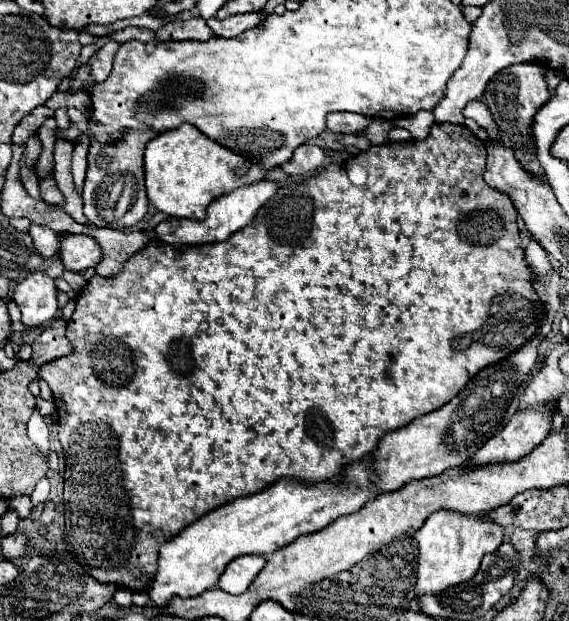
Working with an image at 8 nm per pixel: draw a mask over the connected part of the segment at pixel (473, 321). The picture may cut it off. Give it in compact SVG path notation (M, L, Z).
M433 124L429 136L423 140L387 142L381 146L371 146L367 152L359 153L343 164L329 164L327 168L319 170L317 174L313 174L301 182L283 186L257 212L251 226L231 234L225 242L177 248L177 246L165 244L159 238L151 238L143 250L139 250L135 256L131 256L123 264L123 270L119 274L109 276L109 278L95 274L87 282L87 286L81 290L81 294L77 298L75 312L67 324L67 338L73 342L75 352L65 358L43 364L37 374L49 384L49 388L53 392L55 410L59 416L59 442L61 442L63 454L65 454L65 498L63 498L65 500L65 536L63 536L63 540L65 540L67 552L81 564L81 568L87 574L91 574L91 578L95 578L97 582L103 582L103 584L115 584L119 588L127 588L131 592L147 592L151 588L151 582L157 572L159 546L163 542L171 540L173 536L177 536L189 524L197 522L203 514L207 514L207 512L215 510L217 506L221 506L229 500L235 500L239 496L249 496L249 494L261 492L263 488L267 488L269 484L279 480L281 476L291 476L291 478L299 478L305 482L323 482L323 480L333 478L335 474L341 472L343 466L347 466L351 462L359 462L367 454L371 454L385 432L399 430L407 422L415 420L417 416L423 416L423 414L447 404L455 394L459 394L463 390L467 380L473 378L481 368L503 360L505 356L509 356L513 350L517 350L523 342L527 342L537 332L537 328L539 328L537 326L539 310L537 310L537 302L535 302L537 296L531 288L531 272L523 258L523 248L521 248L521 238L519 238L519 228L517 228L517 210L515 210L513 202L509 200L509 196L505 196L499 190L493 190L491 186L485 184L485 180L483 180L485 160L487 160L485 144L471 130L457 126L457 124Z

